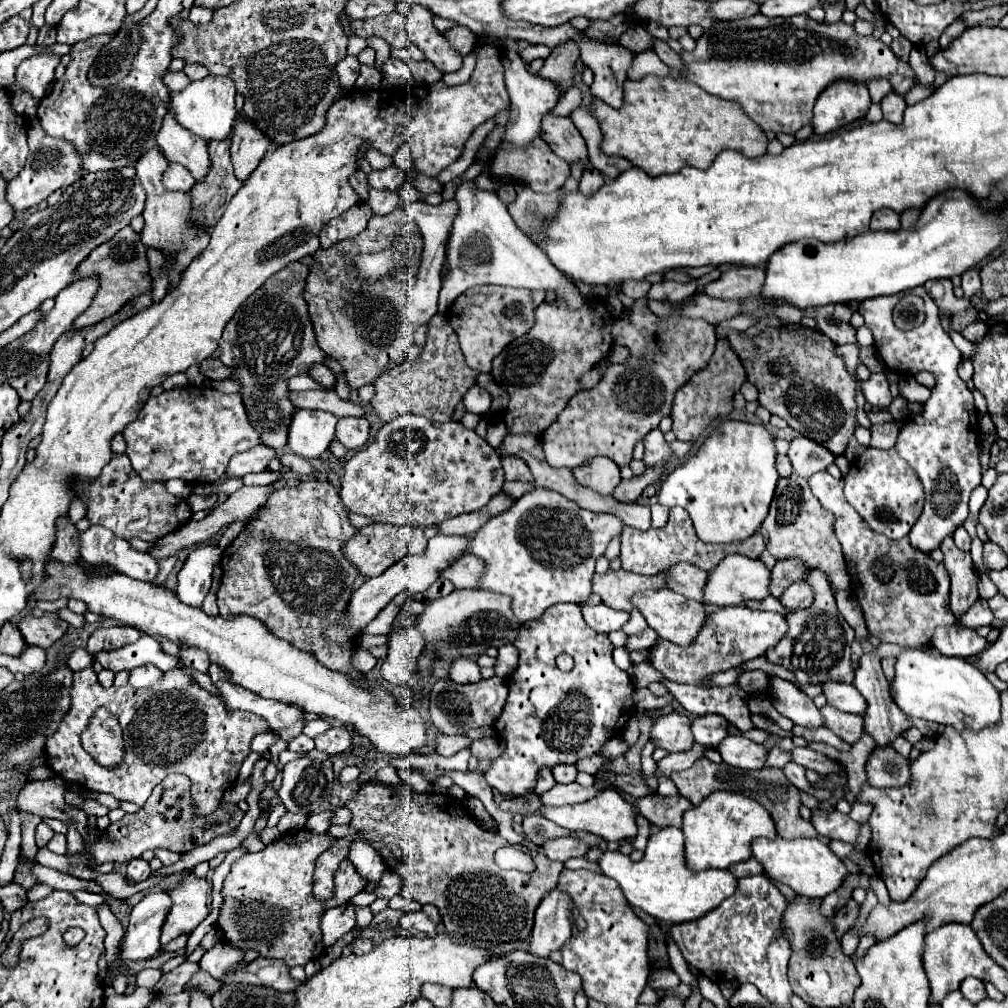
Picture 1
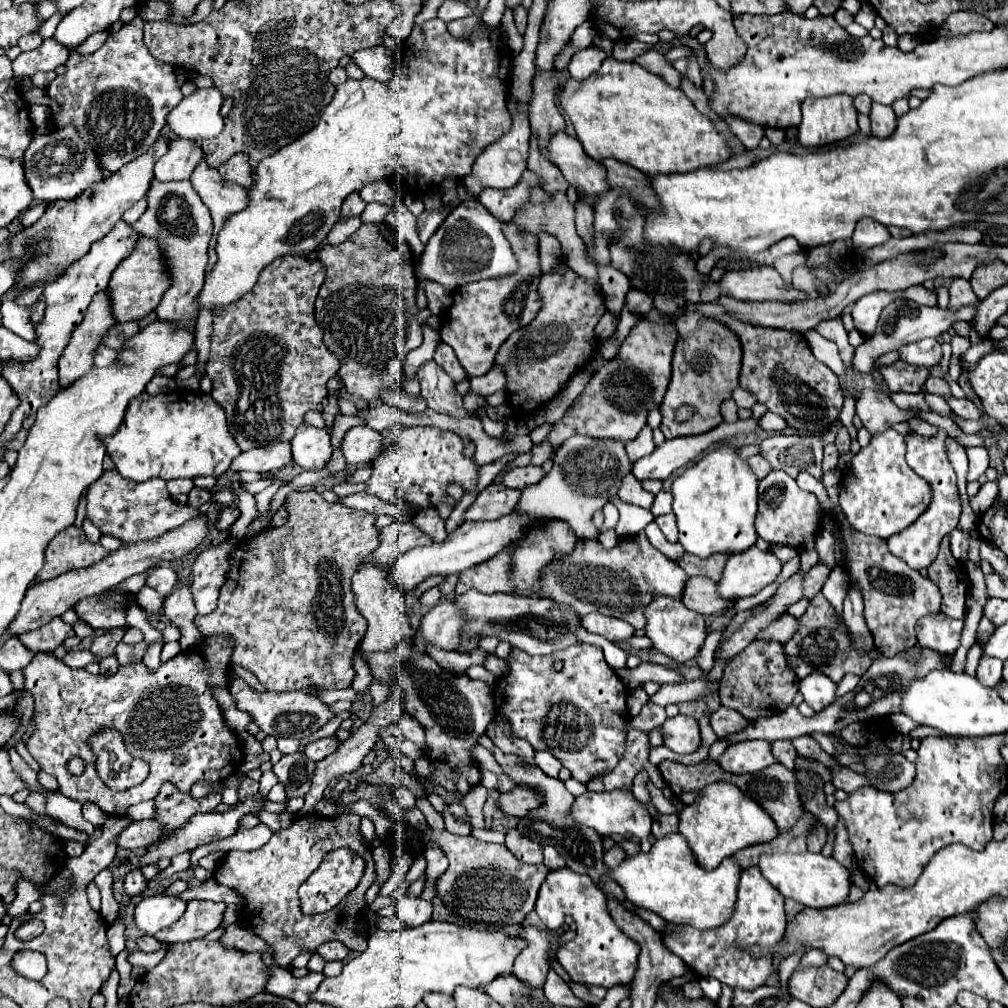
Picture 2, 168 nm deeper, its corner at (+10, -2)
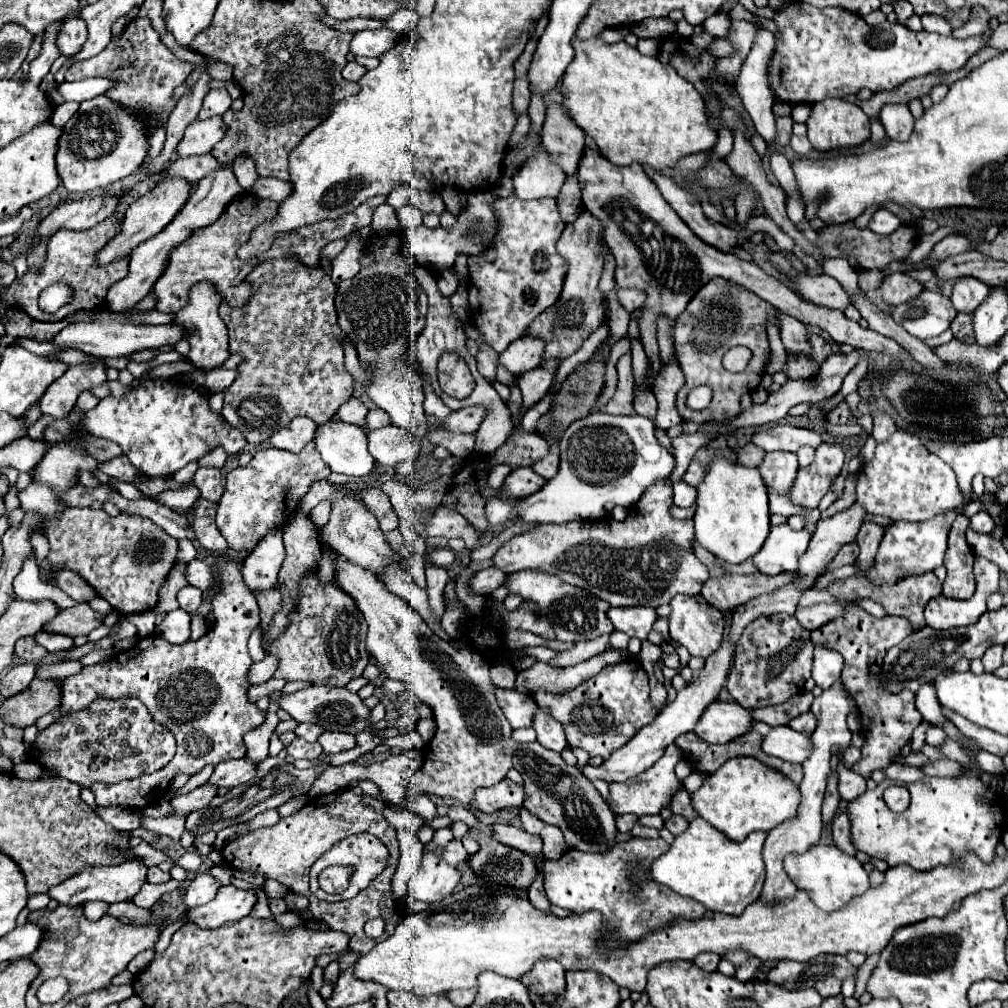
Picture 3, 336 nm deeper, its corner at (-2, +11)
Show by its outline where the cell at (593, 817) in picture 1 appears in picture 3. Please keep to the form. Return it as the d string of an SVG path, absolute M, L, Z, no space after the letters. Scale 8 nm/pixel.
M669 745L665 749L665 755L659 759L659 763L655 763L655 767L651 767L651 771L645 771L623 783L609 783L609 805L613 807L613 813L615 815L633 813L637 817L657 815L661 811L661 807L669 805L669 799L675 793L675 789L681 787L681 781L673 773L677 761L681 761L681 759L683 759L681 751L675 745Z

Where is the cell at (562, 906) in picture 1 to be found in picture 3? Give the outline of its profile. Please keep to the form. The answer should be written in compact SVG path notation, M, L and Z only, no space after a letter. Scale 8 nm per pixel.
M553 959L537 961L537 965L533 965L533 969L525 973L525 977L521 977L521 983L529 991L535 991L539 995L547 993L559 995L565 989L565 969L561 969L561 963Z

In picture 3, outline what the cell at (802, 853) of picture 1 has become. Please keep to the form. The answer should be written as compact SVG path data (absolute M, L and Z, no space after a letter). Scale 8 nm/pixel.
M813 845L805 853L791 853L785 857L785 871L789 879L803 891L809 893L811 901L821 907L823 911L835 911L843 907L851 897L865 893L869 889L869 875L863 869L863 865L849 857L847 853L841 853L835 845Z

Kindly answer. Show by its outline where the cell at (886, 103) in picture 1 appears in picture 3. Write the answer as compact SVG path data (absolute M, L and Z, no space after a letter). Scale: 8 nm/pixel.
M905 103L885 105L881 109L879 117L881 117L881 123L883 123L889 139L895 139L895 141L907 141L909 139L915 119L913 119L913 115Z

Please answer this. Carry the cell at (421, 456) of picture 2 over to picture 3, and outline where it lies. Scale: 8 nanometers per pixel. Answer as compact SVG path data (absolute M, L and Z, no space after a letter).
M463 407L459 411L453 411L443 421L439 421L439 425L449 433L475 433L483 417L485 417L483 407Z

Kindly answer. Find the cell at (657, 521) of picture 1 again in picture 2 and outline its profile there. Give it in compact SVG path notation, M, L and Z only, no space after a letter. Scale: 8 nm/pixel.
M661 490L657 496L655 496L655 502L651 506L651 514L653 516L661 516L661 514L667 514L671 510L671 502L673 502L673 494L671 490Z

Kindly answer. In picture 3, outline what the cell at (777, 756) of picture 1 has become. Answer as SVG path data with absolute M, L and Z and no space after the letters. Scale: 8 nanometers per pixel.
M807 711L807 713L803 713L801 717L789 721L789 727L791 727L793 731L797 731L797 733L807 733L807 735L811 735L811 733L815 731L815 727L817 727L817 721L815 721L813 713Z

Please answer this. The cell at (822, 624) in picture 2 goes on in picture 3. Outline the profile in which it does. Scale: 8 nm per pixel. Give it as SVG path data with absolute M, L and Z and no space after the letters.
M841 601L845 615L817 627L811 631L811 641L817 647L833 649L843 655L845 667L843 667L843 681L849 681L849 695L857 701L859 717L863 725L865 743L861 747L861 761L853 767L855 773L861 773L865 779L875 769L883 769L891 763L891 759L899 753L903 745L911 741L913 729L923 721L921 713L915 709L915 695L911 691L901 691L897 695L891 695L884 685L878 685L876 680L880 672L885 653L903 641L909 633L913 633L913 627L905 617L873 617L865 609L859 607L857 601Z

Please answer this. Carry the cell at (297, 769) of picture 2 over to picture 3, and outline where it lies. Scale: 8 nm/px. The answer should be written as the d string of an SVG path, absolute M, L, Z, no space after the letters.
M297 737L295 741L291 741L285 749L287 749L287 753L293 759L309 759L309 761L315 761L323 753L323 749L321 749L319 743L309 743L309 741L301 739L301 737Z

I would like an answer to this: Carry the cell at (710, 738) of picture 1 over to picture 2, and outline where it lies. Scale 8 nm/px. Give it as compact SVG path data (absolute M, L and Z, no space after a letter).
M721 706L717 712L711 714L711 726L713 726L713 732L723 738L723 736L729 736L733 732L739 732L739 730L745 730L745 726L749 726L751 720L739 716L735 710L729 710L725 706Z

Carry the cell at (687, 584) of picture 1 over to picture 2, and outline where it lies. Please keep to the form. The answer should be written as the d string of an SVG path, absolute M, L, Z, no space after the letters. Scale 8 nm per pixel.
M689 578L689 584L685 584L683 604L689 610L697 610L697 614L713 616L717 612L729 610L735 606L737 600L725 600L717 594L717 584L709 578Z

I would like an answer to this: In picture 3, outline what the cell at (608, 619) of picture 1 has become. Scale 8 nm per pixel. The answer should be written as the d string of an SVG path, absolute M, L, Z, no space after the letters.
M611 607L607 611L607 617L611 619L617 631L623 631L629 637L637 637L641 641L647 639L653 623L657 621L655 609L649 609L649 607L633 607L633 609Z

